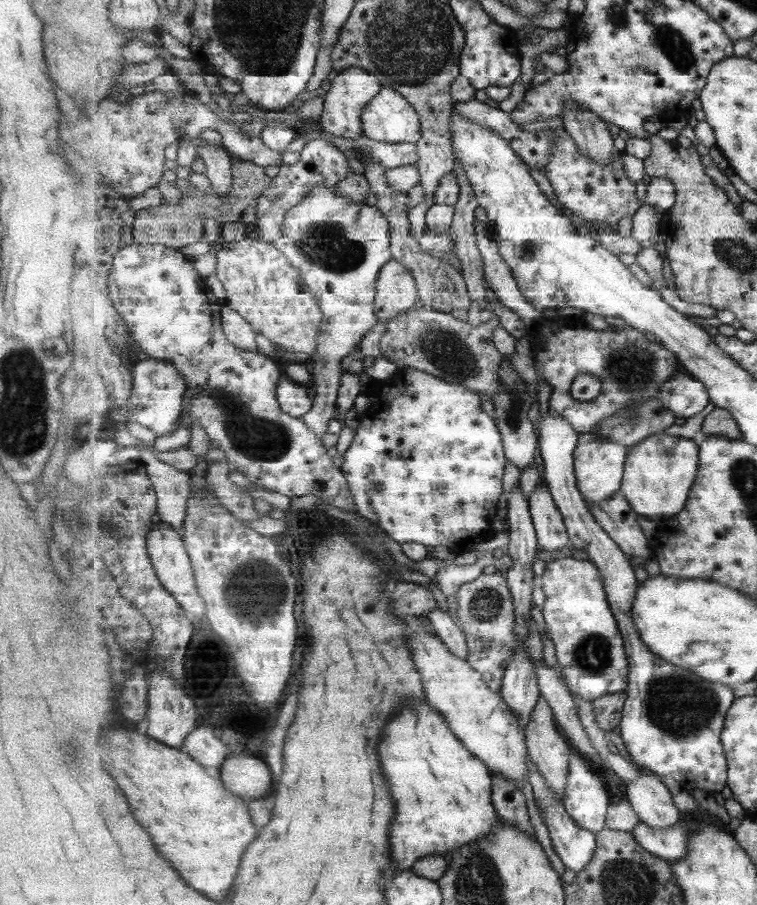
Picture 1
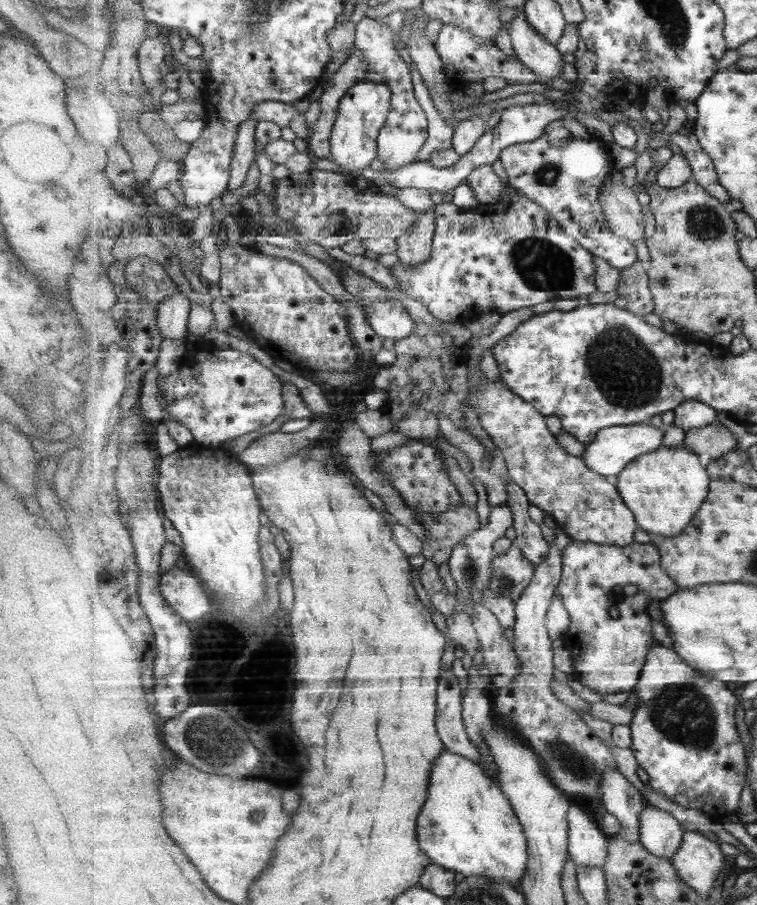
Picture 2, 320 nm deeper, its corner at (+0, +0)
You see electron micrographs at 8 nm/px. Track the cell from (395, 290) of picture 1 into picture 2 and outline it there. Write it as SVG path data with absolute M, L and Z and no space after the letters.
M392 296L390 300L375 302L375 304L364 304L358 301L367 314L373 330L384 340L397 342L412 336L417 322L413 320L411 313L400 300Z

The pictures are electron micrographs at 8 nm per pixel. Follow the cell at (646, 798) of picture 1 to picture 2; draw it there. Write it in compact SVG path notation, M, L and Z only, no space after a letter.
M647 805L641 814L641 843L657 857L672 860L684 844L685 830L671 814Z

